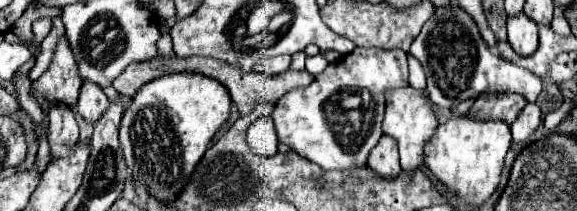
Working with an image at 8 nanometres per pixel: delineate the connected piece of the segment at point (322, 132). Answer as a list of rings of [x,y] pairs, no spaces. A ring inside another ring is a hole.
[[[355,47],[349,55],[339,63],[331,63],[323,73],[315,75],[309,87],[297,87],[285,93],[273,111],[275,129],[281,143],[289,143],[293,151],[317,163],[323,171],[345,171],[345,169],[361,169],[367,165],[371,149],[381,139],[381,123],[385,113],[385,93],[389,89],[407,87],[409,85],[409,67],[405,51],[381,51],[381,49],[363,49]]]

